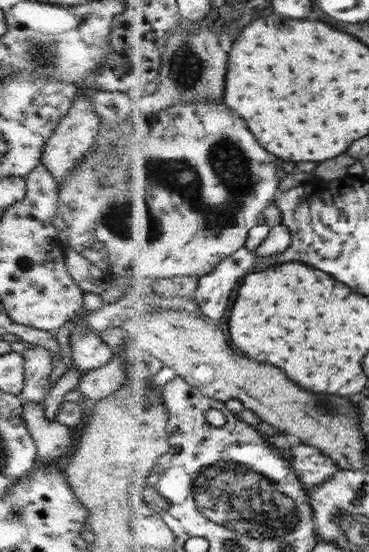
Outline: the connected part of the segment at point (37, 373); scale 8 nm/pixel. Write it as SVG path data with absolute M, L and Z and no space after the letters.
M33 346L24 354L24 388L21 399L23 403L41 402L50 389L49 374L53 367L52 351Z

